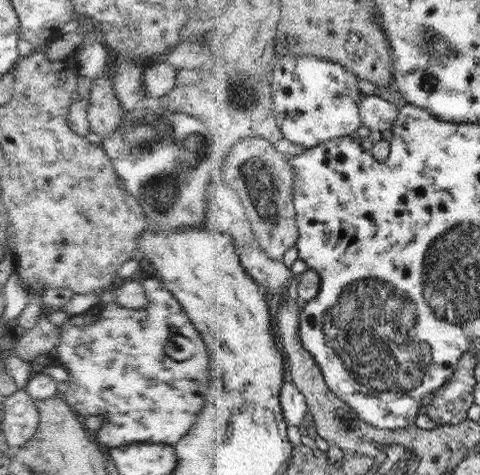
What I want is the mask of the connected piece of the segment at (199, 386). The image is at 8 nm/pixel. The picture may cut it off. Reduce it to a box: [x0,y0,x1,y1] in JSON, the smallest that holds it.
[56,277,212,450]

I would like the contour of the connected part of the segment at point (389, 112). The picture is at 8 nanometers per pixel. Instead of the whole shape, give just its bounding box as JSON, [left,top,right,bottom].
[361,95,401,130]

